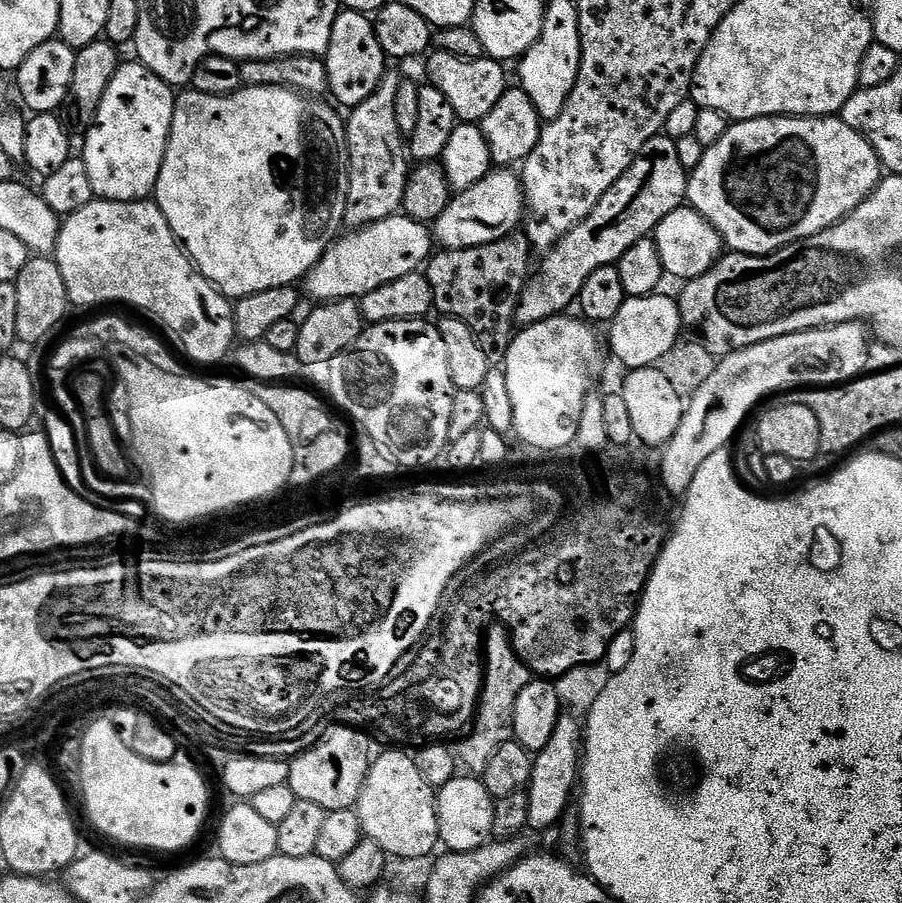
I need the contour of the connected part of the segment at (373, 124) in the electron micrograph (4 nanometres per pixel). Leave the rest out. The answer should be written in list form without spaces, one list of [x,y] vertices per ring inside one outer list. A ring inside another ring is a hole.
[[[387,73],[373,96],[351,109],[347,117],[350,186],[344,224],[349,231],[397,215],[406,201],[413,159],[398,116],[399,92],[399,76]]]

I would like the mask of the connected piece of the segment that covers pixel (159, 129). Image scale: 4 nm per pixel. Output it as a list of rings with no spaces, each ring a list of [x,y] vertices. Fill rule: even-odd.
[[[139,62],[121,63],[110,82],[100,103],[94,125],[87,131],[82,158],[90,172],[97,197],[101,200],[148,200],[156,191],[156,184],[162,174],[164,159],[168,153],[168,140],[172,136],[172,123],[178,99],[173,85],[168,84],[158,74],[154,74],[145,64]]]

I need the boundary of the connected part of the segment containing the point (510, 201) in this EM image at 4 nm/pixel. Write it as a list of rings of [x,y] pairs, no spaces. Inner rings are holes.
[[[508,166],[492,170],[472,188],[459,193],[449,203],[439,220],[435,221],[435,235],[444,242],[445,249],[463,249],[486,246],[509,239],[516,227],[521,227],[520,219],[526,216],[525,185],[523,179],[512,173]]]

